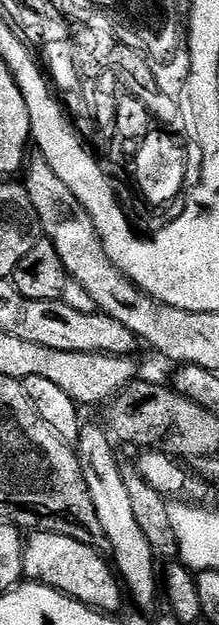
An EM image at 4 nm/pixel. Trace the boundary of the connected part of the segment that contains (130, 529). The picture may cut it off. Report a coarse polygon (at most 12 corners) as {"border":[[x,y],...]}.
{"border":[[75,442],[105,545],[128,600],[159,601],[158,562],[135,520],[114,442]]}

